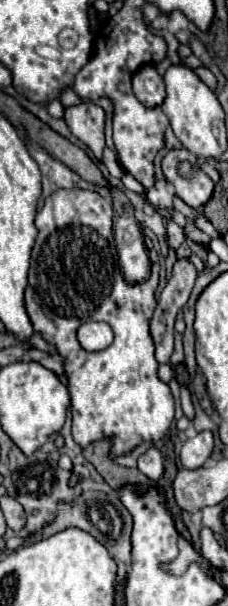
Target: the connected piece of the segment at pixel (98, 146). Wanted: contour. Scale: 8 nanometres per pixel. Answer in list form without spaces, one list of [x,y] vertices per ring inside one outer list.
[[[83,102],[73,108],[65,108],[65,124],[69,130],[87,144],[97,158],[105,148],[105,112],[93,102]]]

